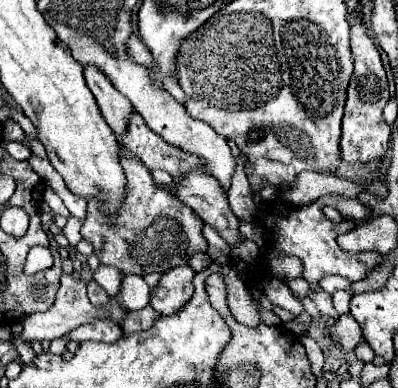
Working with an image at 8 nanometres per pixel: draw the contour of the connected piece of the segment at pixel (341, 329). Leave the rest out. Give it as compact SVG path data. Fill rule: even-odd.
M350 314L336 318L336 324L332 324L332 328L328 326L328 334L330 334L332 342L336 346L340 346L340 350L344 354L354 352L354 348L364 340L358 322ZM330 330L332 330L332 334L330 334Z

